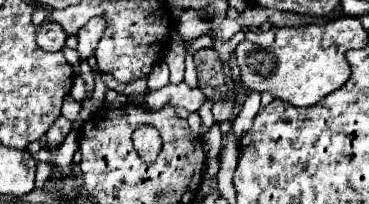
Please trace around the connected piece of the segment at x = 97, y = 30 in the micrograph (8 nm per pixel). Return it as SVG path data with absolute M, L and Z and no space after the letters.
M92 17L90 23L86 23L76 35L78 35L78 53L82 59L88 59L90 53L96 49L96 43L100 41L100 35L104 31L104 19Z

